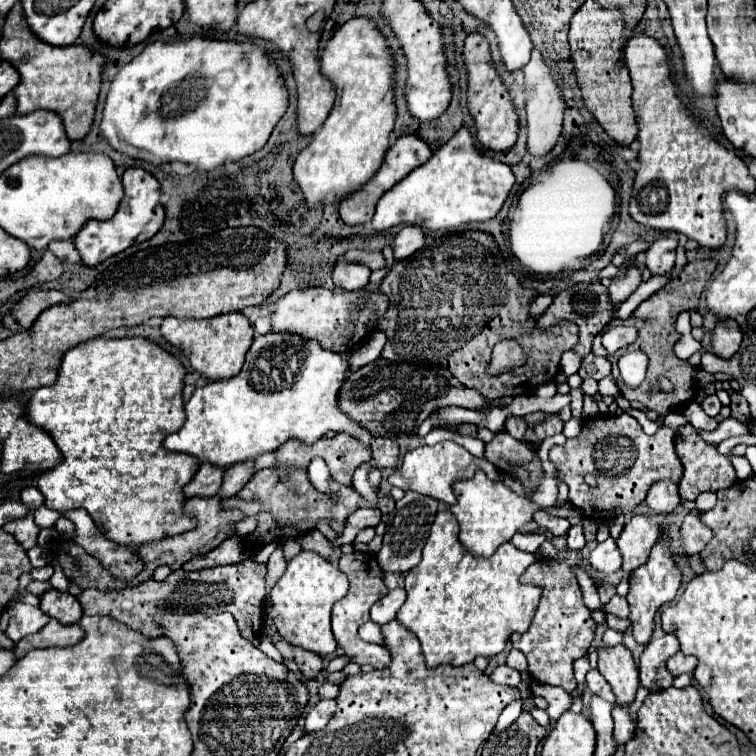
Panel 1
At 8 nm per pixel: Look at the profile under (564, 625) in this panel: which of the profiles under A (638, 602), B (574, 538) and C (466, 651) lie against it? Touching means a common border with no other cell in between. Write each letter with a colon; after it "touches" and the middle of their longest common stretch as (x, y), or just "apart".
A: apart
B: touches (573, 549)
C: touches (538, 602)

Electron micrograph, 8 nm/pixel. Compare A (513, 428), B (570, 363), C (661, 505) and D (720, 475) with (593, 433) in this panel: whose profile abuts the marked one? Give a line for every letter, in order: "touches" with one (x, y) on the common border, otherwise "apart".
A: apart
B: apart
C: touches (655, 483)
D: touches (678, 458)

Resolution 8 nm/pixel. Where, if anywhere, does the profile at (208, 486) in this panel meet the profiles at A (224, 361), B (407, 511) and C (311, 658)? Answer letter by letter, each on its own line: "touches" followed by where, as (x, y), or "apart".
A: apart
B: apart
C: apart

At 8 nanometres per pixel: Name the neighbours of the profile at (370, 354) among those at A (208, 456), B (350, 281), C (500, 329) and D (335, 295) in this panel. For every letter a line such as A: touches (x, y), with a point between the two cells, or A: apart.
A: touches (347, 363)
B: apart
C: touches (385, 339)
D: touches (360, 344)

